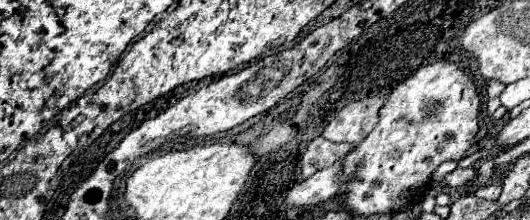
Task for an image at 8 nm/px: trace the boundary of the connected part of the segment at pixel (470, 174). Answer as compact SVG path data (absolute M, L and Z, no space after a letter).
M473 167L455 169L451 175L445 177L445 183L447 183L449 187L465 187L465 185L477 181L477 177L479 177L479 175L477 175L477 171L475 171Z

